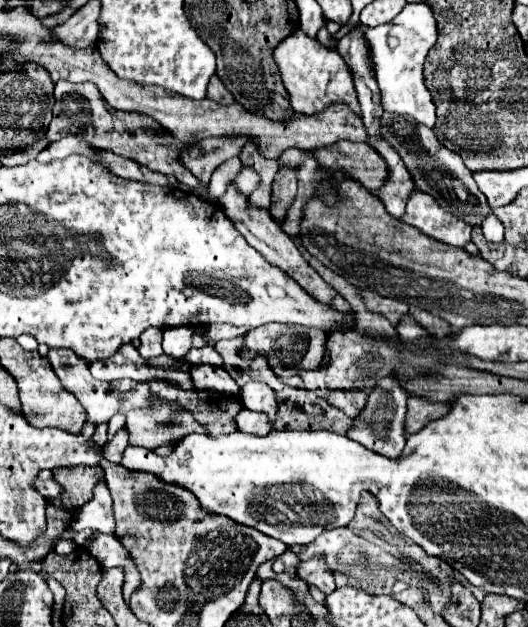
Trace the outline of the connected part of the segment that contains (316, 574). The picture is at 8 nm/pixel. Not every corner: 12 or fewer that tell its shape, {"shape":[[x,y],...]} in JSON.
{"shape":[[322,557],[302,563],[298,571],[324,593],[336,589]]}

